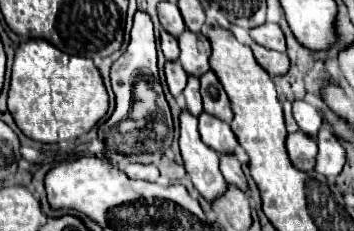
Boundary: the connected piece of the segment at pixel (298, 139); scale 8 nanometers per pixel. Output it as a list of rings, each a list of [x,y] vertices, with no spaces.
[[[303,131],[287,135],[287,153],[291,163],[301,171],[313,171],[315,155],[317,155],[317,141],[307,137]]]

